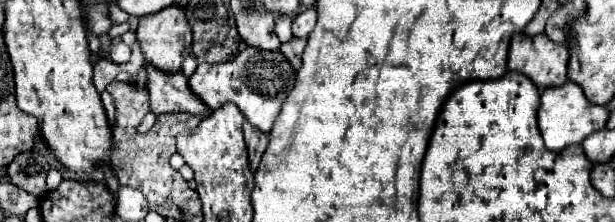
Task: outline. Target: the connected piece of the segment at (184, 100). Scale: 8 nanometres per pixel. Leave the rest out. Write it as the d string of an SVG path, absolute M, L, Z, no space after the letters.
M145 64L145 68L147 68L147 92L151 112L209 114L209 110L203 110L203 102L197 100L197 96L193 96L193 92L187 88L187 78L181 72L175 74L159 72L151 64Z

